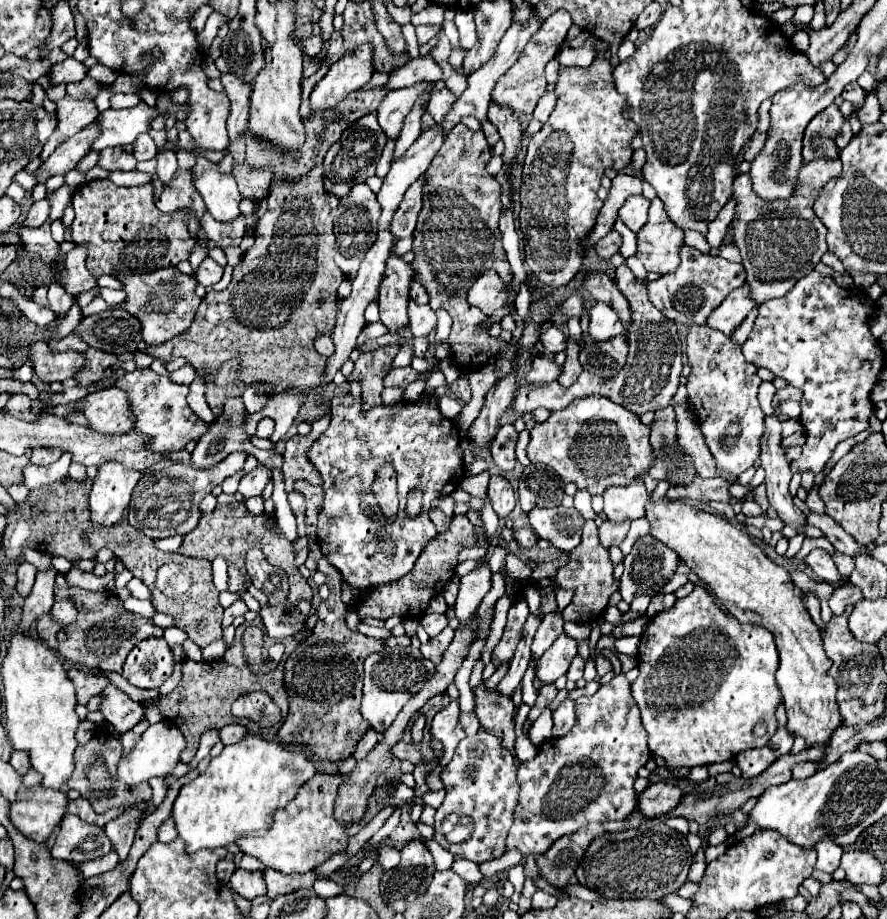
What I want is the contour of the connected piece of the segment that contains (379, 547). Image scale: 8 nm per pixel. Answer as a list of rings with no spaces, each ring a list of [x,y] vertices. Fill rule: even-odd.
[[[336,396],[332,398],[332,422],[330,428],[314,440],[314,444],[308,448],[308,460],[316,466],[316,470],[322,476],[322,488],[324,488],[324,506],[318,516],[318,544],[322,552],[328,552],[328,560],[334,568],[340,570],[344,580],[356,588],[364,590],[370,586],[382,586],[392,584],[406,576],[420,552],[424,550],[424,544],[432,540],[438,532],[434,524],[428,518],[426,508],[434,498],[444,496],[444,488],[452,482],[452,490],[458,488],[462,476],[464,476],[464,462],[462,462],[462,450],[460,450],[460,434],[456,424],[450,426],[450,420],[440,414],[440,410],[428,402],[398,402],[392,406],[372,406],[366,414],[362,412],[360,398]],[[384,462],[390,462],[398,472],[398,494],[400,494],[400,510],[396,516],[396,522],[388,524],[382,512],[376,508],[376,500],[370,494],[370,486],[374,482],[376,468]],[[412,490],[424,492],[424,506],[418,516],[406,514],[406,496]]]

